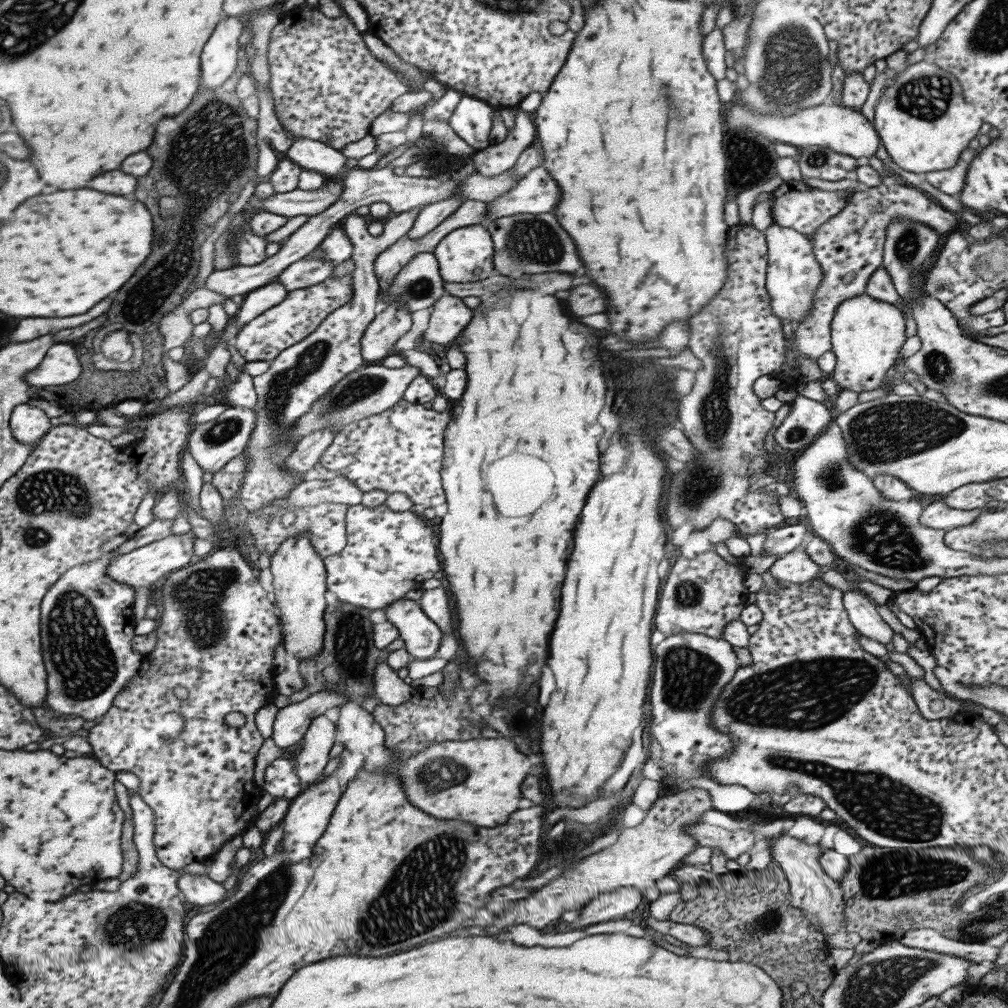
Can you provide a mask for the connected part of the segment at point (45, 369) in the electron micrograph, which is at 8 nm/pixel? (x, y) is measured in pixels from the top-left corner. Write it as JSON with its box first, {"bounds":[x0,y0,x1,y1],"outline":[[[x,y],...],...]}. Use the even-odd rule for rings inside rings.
{"bounds":[23,344,82,387],"outline":[[[53,344],[41,362],[23,375],[27,387],[56,387],[73,382],[82,371],[78,351],[69,344]]]}

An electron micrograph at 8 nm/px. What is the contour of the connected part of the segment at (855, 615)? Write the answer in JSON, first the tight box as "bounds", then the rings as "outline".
{"bounds":[842,589,893,645],"outline":[[[856,589],[845,591],[842,601],[847,618],[857,633],[884,645],[891,642],[893,631],[879,617],[875,603],[865,593]]]}

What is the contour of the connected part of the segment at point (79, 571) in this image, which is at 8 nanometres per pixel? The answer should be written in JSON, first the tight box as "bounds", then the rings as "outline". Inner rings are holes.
{"bounds":[41,520,173,720],"outline":[[[155,520],[149,525],[139,528],[128,536],[114,550],[102,553],[101,557],[72,566],[67,569],[45,592],[41,600],[41,652],[43,664],[47,672],[46,709],[56,714],[75,714],[84,720],[99,719],[113,702],[113,697],[121,691],[127,680],[135,675],[141,664],[141,655],[132,650],[133,626],[135,624],[132,605],[134,602],[133,587],[119,583],[105,576],[105,566],[117,554],[127,554],[144,545],[161,540],[171,534],[173,520]]]}

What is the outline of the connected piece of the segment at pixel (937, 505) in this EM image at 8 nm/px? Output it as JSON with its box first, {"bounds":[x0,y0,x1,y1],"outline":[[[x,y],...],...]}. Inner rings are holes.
{"bounds":[919,500,982,530],"outline":[[[943,500],[934,501],[921,511],[919,524],[927,528],[937,528],[937,530],[951,530],[955,527],[967,526],[971,524],[982,510],[955,510],[947,508]]]}

